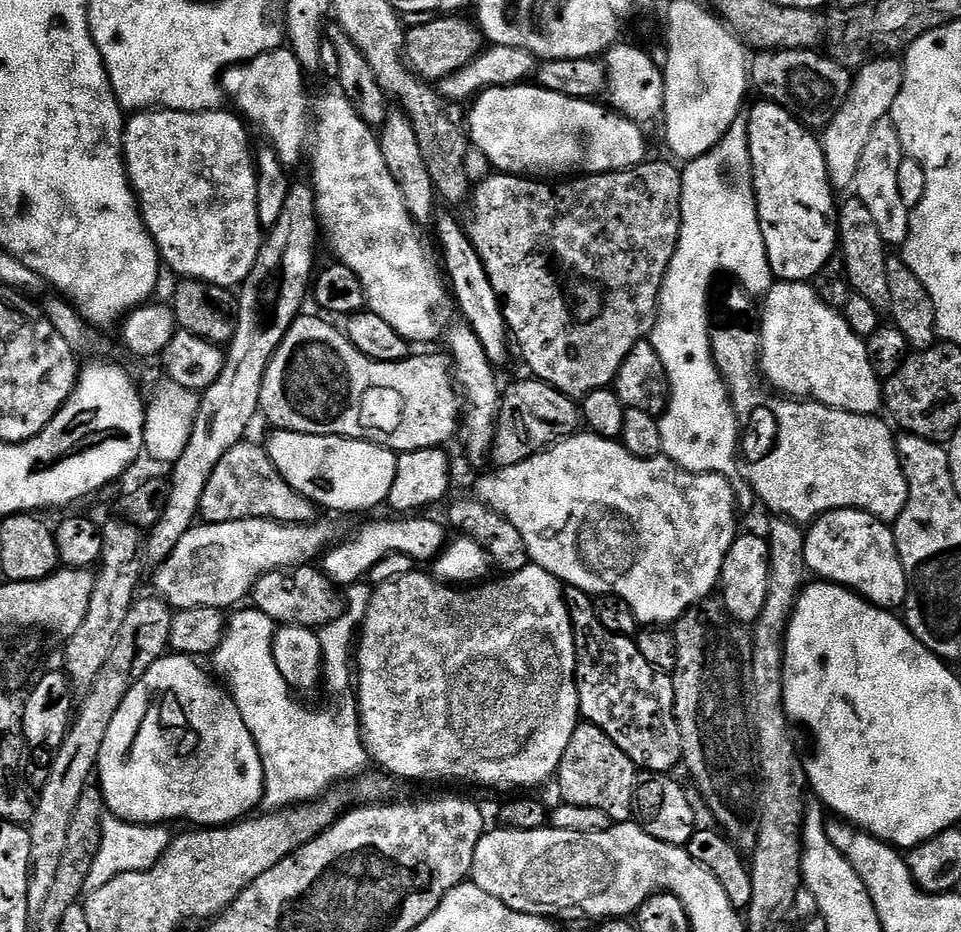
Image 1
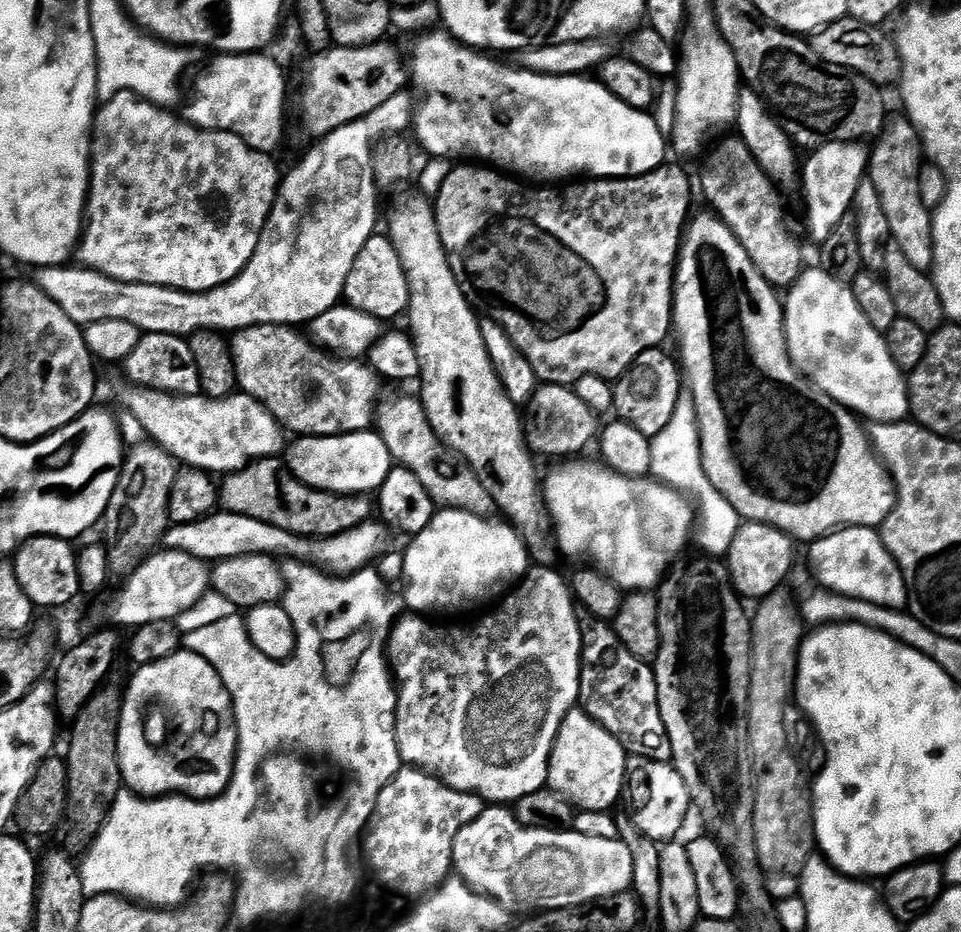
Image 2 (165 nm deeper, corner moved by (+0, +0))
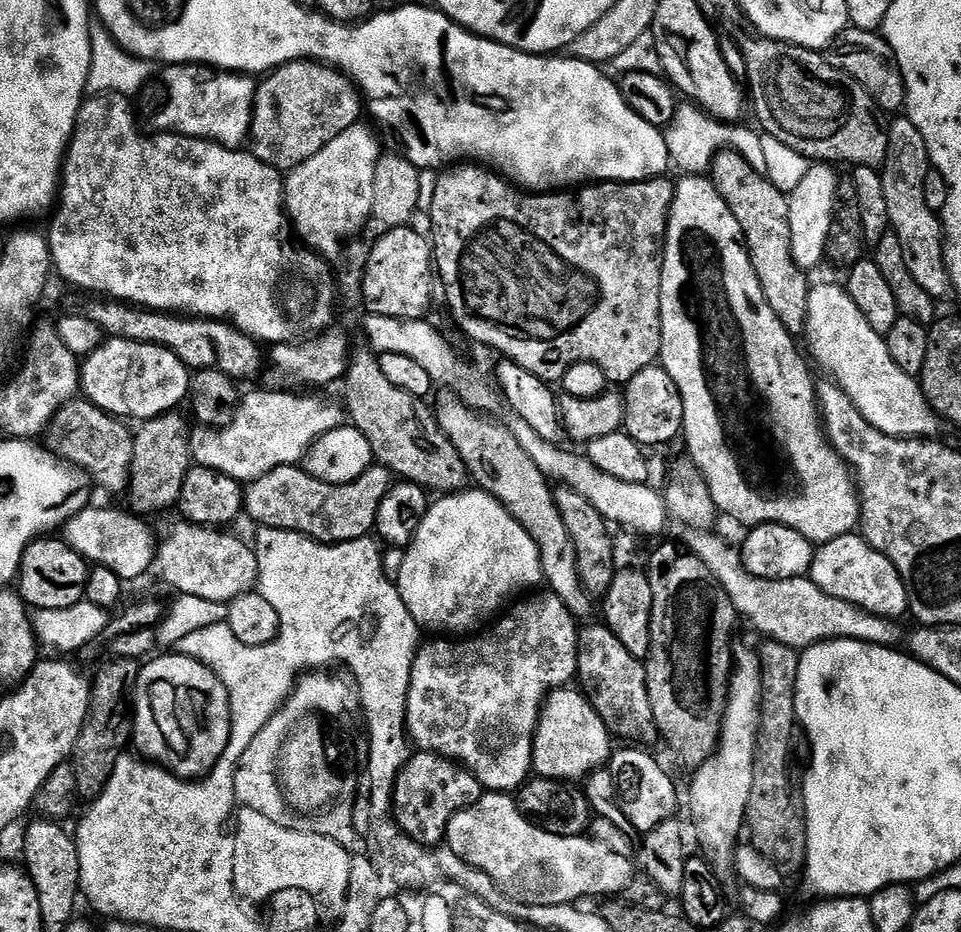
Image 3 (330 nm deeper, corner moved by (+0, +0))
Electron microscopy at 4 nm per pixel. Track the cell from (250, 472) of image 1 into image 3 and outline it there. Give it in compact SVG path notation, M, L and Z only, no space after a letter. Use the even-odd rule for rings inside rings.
M287 464L270 470L270 474L262 474L262 478L249 483L244 494L244 507L246 516L257 520L257 525L265 528L300 532L303 536L309 536L311 540L320 541L321 544L345 544L351 540L363 540L375 529L378 506L392 489L393 483L392 472L381 466L367 468L358 479L349 484L327 484L311 476L303 467Z

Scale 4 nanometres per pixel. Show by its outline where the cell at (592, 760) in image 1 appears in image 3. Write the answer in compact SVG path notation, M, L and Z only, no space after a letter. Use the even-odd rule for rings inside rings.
M576 686L554 688L549 692L540 707L540 717L536 722L536 733L532 742L532 772L536 776L580 782L589 773L609 763L614 751L612 736L600 717L601 709L593 704Z

